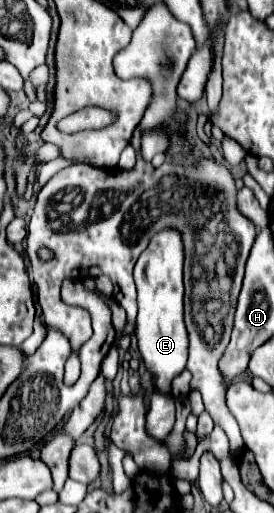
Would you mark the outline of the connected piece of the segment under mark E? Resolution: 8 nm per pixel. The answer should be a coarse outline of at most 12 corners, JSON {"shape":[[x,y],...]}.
{"shape":[[152,237],[136,263],[138,349],[170,391],[188,357],[184,245]]}

